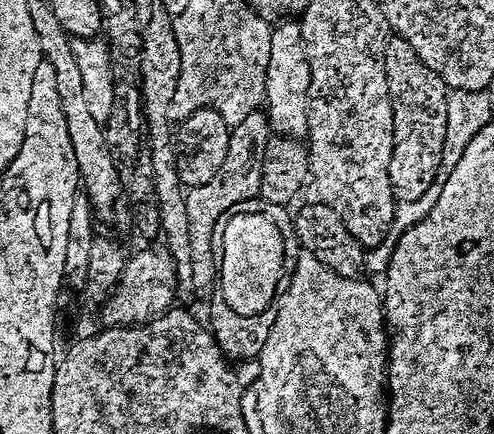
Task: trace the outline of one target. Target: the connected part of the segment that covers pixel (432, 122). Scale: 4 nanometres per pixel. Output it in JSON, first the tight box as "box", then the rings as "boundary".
{"box":[384,35,450,202],"boundary":[[[389,35],[384,55],[386,66],[386,86],[390,90],[392,117],[394,118],[394,146],[390,154],[390,186],[392,197],[397,202],[414,202],[414,198],[426,194],[426,189],[432,185],[438,166],[442,162],[442,146],[446,142],[446,102],[450,91],[443,78],[434,74],[422,58],[418,58],[418,50],[410,46],[398,35]]]}

